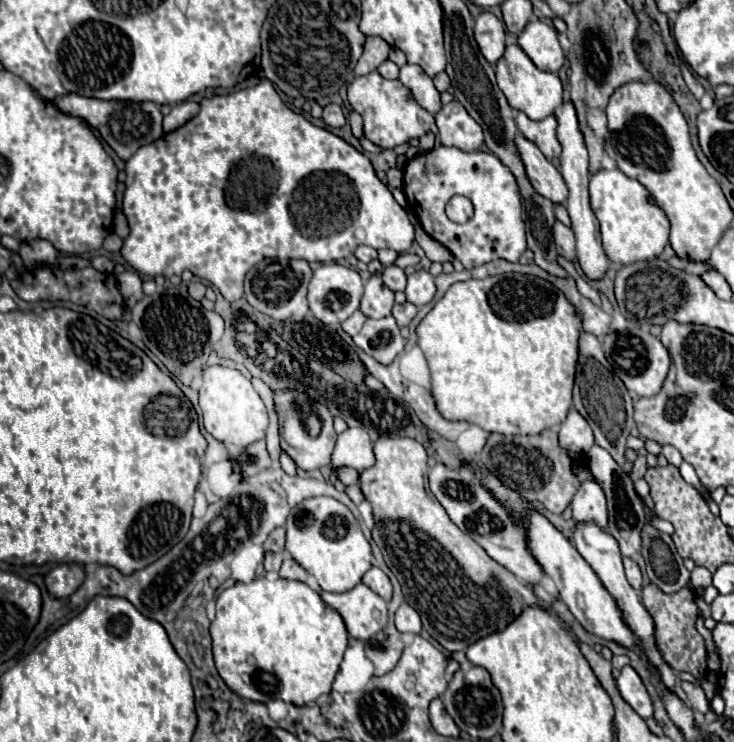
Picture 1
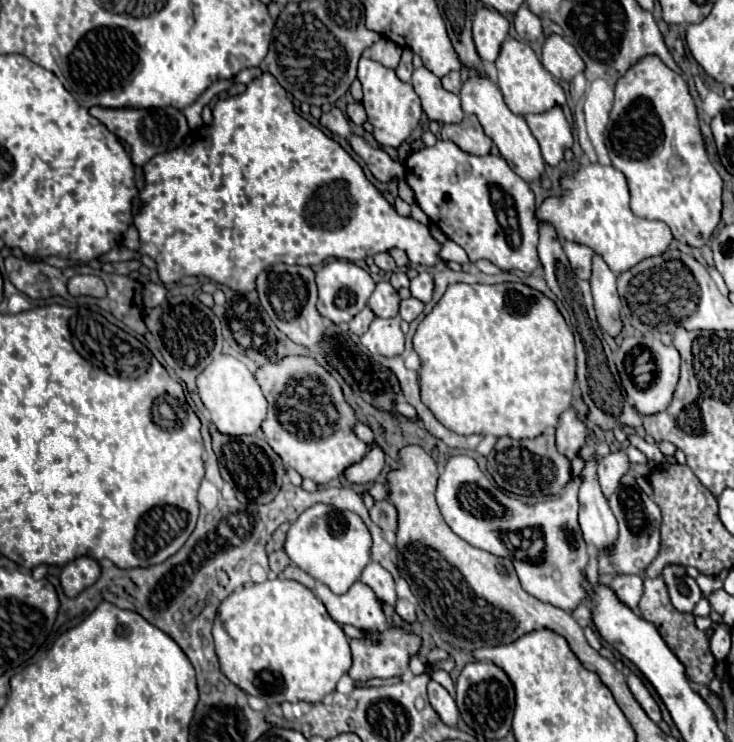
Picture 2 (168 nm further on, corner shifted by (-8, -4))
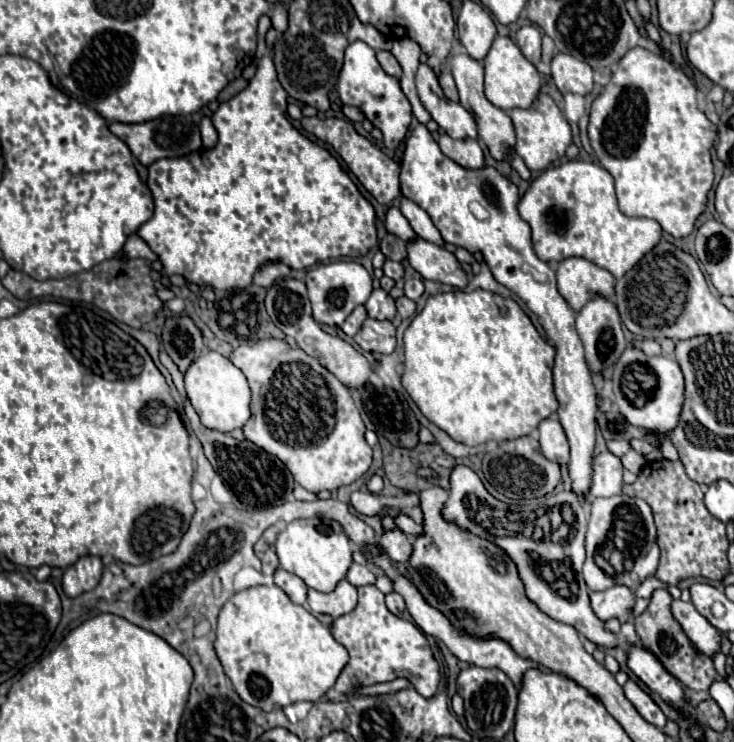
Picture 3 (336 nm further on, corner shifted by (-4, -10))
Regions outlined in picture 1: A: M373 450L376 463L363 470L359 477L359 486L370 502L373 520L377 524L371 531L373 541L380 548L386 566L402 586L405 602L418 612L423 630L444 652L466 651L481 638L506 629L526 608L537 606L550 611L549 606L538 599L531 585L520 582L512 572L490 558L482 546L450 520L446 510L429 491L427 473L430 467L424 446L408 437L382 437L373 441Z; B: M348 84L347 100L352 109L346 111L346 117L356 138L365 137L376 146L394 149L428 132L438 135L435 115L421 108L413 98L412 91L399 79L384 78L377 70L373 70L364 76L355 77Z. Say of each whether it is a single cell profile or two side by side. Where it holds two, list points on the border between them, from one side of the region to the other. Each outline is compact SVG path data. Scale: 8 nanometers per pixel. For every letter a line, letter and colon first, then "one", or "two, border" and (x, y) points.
A: one
B: two, border (352, 109), (361, 117), (361, 129), (364, 136)

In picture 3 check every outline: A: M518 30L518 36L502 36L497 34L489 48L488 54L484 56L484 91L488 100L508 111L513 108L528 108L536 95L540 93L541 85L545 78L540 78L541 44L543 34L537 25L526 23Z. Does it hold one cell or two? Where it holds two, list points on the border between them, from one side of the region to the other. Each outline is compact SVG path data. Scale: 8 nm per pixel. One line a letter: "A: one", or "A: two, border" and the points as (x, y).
A: two, border (513, 37), (521, 53), (539, 68)

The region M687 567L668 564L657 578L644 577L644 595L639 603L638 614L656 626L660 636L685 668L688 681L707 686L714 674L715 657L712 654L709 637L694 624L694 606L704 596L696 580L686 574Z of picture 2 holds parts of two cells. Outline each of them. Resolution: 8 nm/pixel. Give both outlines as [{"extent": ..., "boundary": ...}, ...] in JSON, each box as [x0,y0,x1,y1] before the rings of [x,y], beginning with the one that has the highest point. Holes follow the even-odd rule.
[{"extent":[662,564,704,613],"boundary":[[[668,564],[662,572],[669,599],[674,608],[682,613],[692,613],[694,606],[704,596],[696,580],[686,574],[687,567]]]},{"extent":[637,576,716,686],"boundary":[[[661,576],[657,578],[644,577],[644,595],[642,595],[637,612],[641,618],[656,626],[668,648],[684,666],[688,681],[704,686],[709,685],[716,677],[714,674],[715,657],[710,648],[709,637],[696,627],[693,613],[682,613],[674,608]]]}]

